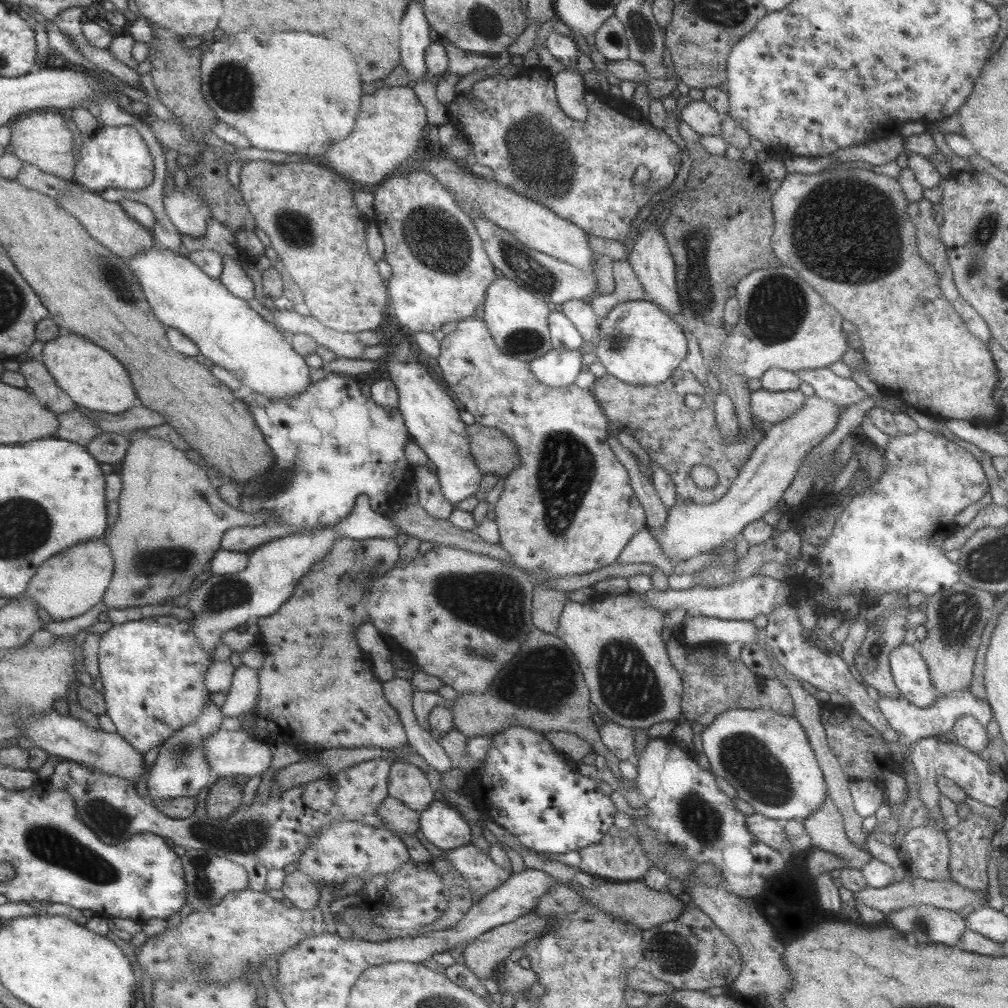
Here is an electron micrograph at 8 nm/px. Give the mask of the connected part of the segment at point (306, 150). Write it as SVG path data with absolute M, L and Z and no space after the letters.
M247 32L223 36L221 42L213 42L200 58L201 94L218 120L244 134L255 148L320 156L331 144L347 138L354 127L363 94L359 70L341 42L307 32L285 32L283 36L285 40L279 46L261 46Z

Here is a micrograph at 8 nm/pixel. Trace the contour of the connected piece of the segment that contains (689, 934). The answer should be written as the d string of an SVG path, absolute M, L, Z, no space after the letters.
M688 902L675 920L645 929L642 934L641 950L644 956L643 967L655 978L674 986L674 990L705 991L712 986L729 985L740 973L742 958L738 948L723 934L722 930L695 905Z

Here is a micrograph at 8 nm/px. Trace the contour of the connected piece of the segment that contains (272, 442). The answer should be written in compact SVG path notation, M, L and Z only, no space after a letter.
M329 373L323 380L311 383L306 389L303 389L300 393L292 397L270 399L251 391L251 393L242 398L241 401L247 405L247 410L251 413L255 421L255 426L257 426L261 434L263 434L264 441L274 456L269 476L253 477L244 482L242 486L243 490L241 490L240 493L243 513L255 514L258 511L267 511L267 513L273 513L273 515L275 515L275 524L290 526L293 530L302 530L302 528L320 528L320 526L328 526L343 520L343 518L346 518L351 513L351 510L353 510L352 508L357 495L365 495L369 499L371 510L378 514L385 514L385 511L390 509L392 503L407 497L408 490L412 485L413 466L407 463L405 457L403 457L403 448L405 448L405 444L411 440L403 417L398 411L398 407L389 410L379 406L370 396L363 396L359 384L357 384L354 379L351 379L350 376Z

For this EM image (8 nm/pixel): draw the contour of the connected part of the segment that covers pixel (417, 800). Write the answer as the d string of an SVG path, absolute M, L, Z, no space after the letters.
M400 761L390 763L387 781L388 796L400 800L411 810L421 812L433 799L438 798L433 795L434 788L430 785L425 775L423 775L422 770L412 764Z

